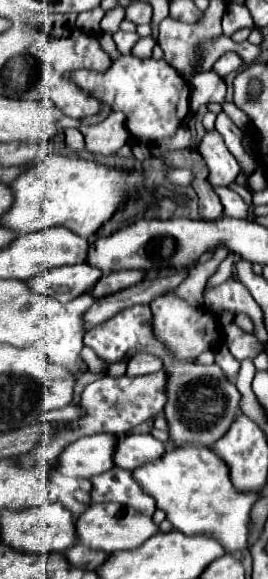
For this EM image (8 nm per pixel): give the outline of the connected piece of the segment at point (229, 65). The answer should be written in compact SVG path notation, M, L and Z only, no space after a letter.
M227 53L227 55L223 55L223 57L213 65L213 70L221 77L225 77L225 75L237 71L239 67L241 67L241 59L239 59L237 55Z

